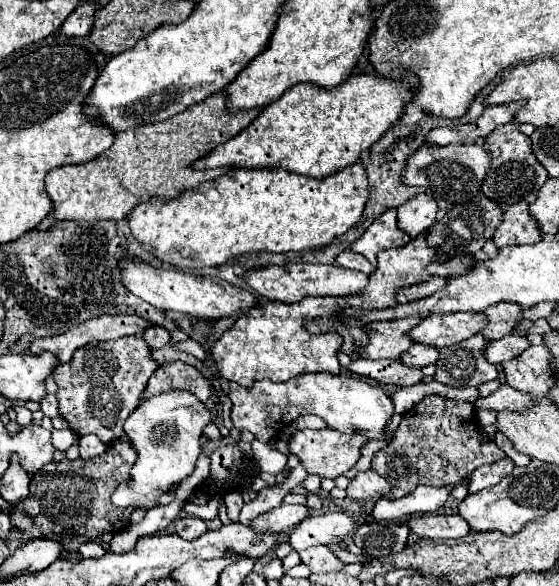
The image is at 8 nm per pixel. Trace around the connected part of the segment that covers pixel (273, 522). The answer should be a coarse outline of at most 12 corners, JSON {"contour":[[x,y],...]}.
{"contour":[[281,504],[255,520],[257,534],[285,530],[303,518],[305,504]]}

